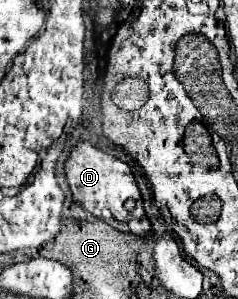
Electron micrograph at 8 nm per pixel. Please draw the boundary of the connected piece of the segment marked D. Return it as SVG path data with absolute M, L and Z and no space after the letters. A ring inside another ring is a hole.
M79 141L65 161L65 177L67 177L67 183L69 183L69 189L71 189L75 203L79 203L85 211L89 211L91 215L95 215L107 223L111 223L111 215L115 215L115 219L119 223L125 223L127 229L135 235L149 233L149 221L147 221L145 211L143 211L141 193L139 193L137 181L131 173L131 167L127 163L115 159L113 155L109 155L97 147L93 147L89 141ZM127 199L137 201L137 207L133 211L127 211L123 207L123 203Z

